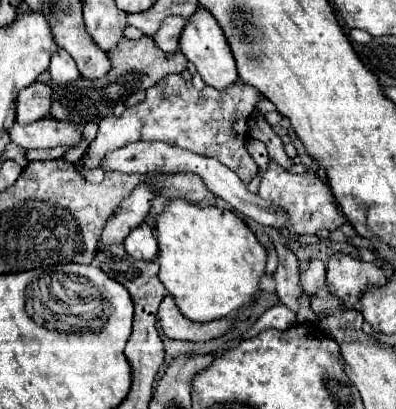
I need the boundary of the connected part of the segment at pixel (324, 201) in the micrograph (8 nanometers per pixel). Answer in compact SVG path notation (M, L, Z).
M271 161L269 169L261 177L259 195L263 199L269 199L271 203L279 205L281 209L285 209L289 213L289 217L291 217L289 231L299 233L299 235L315 235L321 229L335 231L337 227L341 227L345 223L345 215L339 213L339 209L337 209L337 205L333 201L333 193L329 189L325 173L319 175L319 173L305 171L301 175L295 175L291 171L281 169L275 161Z

